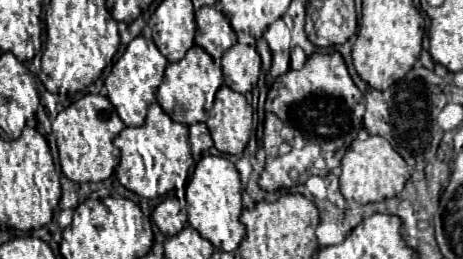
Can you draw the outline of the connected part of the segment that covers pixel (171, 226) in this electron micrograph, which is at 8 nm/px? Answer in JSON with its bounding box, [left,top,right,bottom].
[152,198,186,236]

